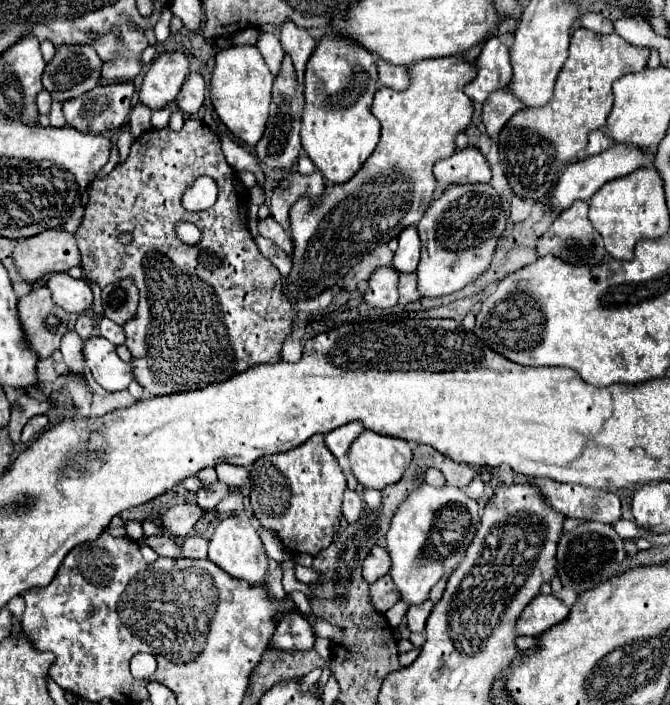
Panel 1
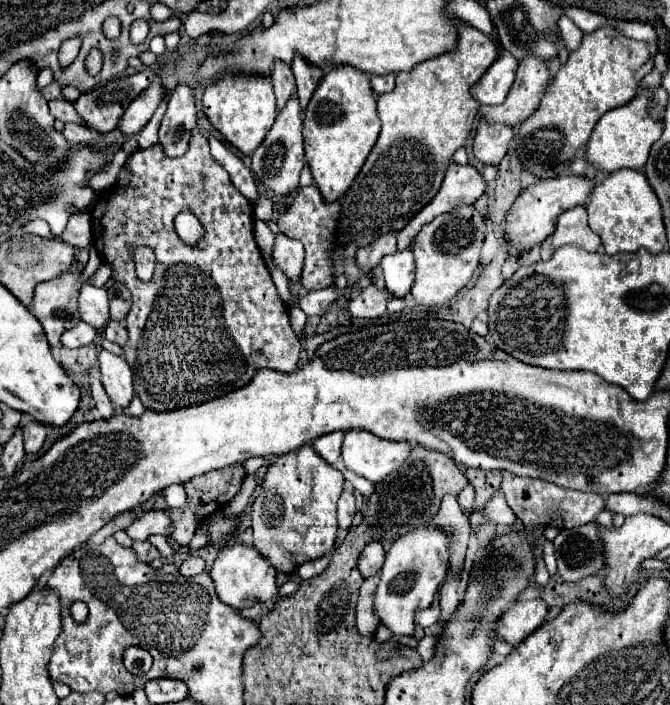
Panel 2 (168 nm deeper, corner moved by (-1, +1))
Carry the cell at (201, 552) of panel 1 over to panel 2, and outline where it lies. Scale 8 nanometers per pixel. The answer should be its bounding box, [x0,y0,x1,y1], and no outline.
[178,555,204,577]

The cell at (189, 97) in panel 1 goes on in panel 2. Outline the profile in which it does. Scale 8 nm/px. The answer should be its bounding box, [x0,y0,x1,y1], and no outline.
[158,85,196,157]

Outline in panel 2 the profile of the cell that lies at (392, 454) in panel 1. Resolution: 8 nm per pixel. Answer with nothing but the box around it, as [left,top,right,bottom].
[342,429,410,483]

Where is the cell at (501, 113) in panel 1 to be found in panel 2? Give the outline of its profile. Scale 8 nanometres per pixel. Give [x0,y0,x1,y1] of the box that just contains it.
[474,119,514,165]

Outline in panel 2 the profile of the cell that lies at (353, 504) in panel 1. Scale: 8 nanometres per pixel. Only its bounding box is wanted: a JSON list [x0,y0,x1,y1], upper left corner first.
[338,485,356,531]

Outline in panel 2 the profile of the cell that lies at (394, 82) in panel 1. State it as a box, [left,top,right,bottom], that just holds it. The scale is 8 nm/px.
[370,73,394,95]

